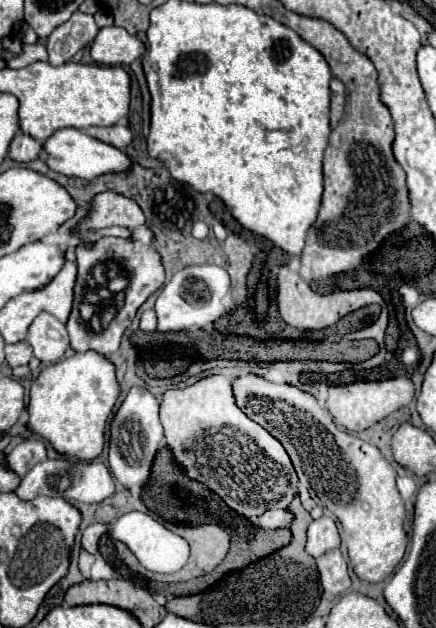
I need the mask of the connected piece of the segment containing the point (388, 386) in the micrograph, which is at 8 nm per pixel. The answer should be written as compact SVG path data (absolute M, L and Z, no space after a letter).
M391 378L383 382L355 382L347 386L331 386L329 388L329 398L327 398L327 408L333 414L335 422L347 428L349 432L361 432L367 430L369 426L377 424L391 412L407 406L415 396L415 386L411 378Z

